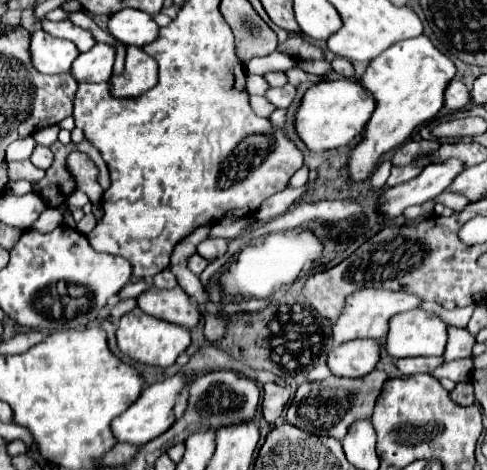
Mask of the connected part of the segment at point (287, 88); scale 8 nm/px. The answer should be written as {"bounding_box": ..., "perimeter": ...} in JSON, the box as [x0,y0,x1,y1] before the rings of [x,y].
{"bounding_box":[265,83,297,107],"perimeter":[[[287,83],[287,85],[283,85],[283,87],[271,87],[271,89],[265,93],[265,97],[267,97],[271,103],[279,105],[279,107],[289,107],[289,105],[293,103],[293,99],[295,99],[295,93],[297,93],[295,85]]]}

